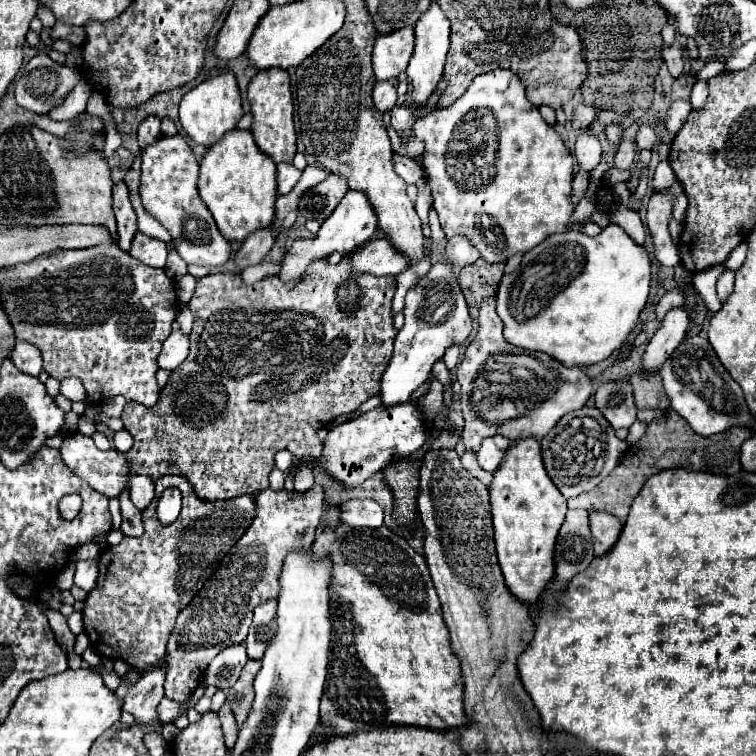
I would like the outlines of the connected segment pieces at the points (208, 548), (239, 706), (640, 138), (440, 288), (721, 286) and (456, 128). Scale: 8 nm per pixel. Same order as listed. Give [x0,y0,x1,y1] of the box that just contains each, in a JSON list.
[[82,476,256,666],[232,660,262,728],[636,126,656,150],[380,262,472,406],[716,268,734,300],[414,68,572,264]]

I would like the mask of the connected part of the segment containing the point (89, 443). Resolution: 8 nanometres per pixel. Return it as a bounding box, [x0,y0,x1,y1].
[60,432,130,498]

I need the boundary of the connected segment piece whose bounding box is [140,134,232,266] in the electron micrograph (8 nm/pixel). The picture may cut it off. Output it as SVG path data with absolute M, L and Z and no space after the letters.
M176 134L170 138L160 138L156 144L148 146L142 154L142 182L140 196L148 214L162 222L174 238L174 246L186 264L206 264L222 266L232 256L232 244L218 232L214 218L198 196L198 162L190 150L184 136Z

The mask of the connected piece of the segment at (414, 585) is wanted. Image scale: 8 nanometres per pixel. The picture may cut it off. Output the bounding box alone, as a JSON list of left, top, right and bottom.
[314,524,470,736]

